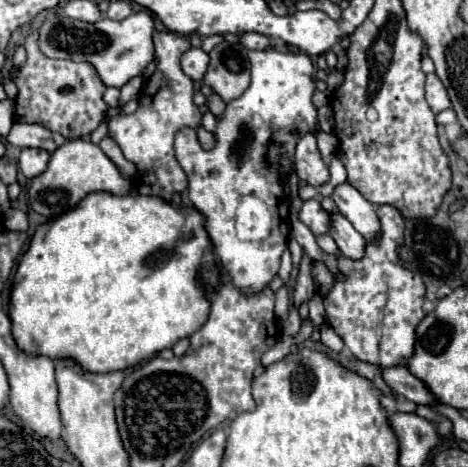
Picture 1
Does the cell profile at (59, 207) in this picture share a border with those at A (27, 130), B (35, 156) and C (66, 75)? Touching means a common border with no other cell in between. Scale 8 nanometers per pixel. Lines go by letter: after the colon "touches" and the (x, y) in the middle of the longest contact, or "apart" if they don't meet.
A: touches (59, 147)
B: touches (42, 171)
C: touches (77, 138)

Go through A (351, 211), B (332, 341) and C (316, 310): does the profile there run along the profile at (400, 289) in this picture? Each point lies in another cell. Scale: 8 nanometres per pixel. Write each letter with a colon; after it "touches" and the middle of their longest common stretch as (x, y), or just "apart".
A: touches (380, 227)
B: touches (336, 333)
C: touches (324, 309)

